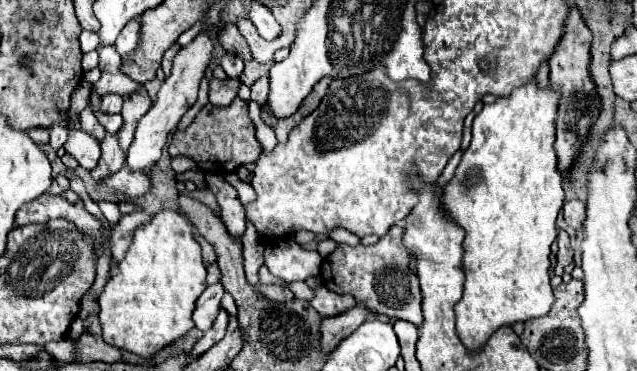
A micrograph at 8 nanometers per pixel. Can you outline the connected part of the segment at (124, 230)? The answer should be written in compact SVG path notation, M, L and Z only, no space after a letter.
M132 212L128 216L122 216L120 222L116 226L112 226L112 236L110 236L110 244L112 244L112 262L120 262L130 244L132 244L132 236L134 230L142 224L146 224L150 220L150 216L146 212Z

